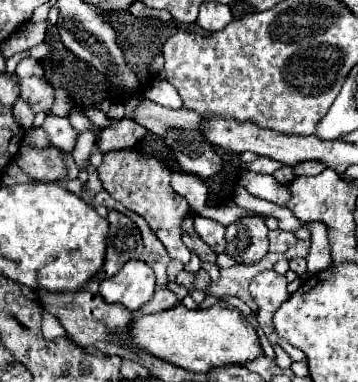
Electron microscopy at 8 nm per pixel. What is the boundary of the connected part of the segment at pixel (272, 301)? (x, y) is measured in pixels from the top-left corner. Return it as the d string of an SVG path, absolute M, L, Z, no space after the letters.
M263 271L259 273L251 285L249 285L249 293L257 303L257 321L265 333L265 337L269 339L269 343L275 347L279 337L273 329L271 317L273 313L279 309L279 305L283 301L289 299L289 291L287 291L287 279L285 275L279 275L277 271Z

